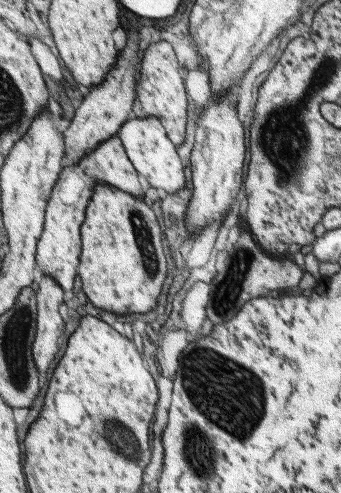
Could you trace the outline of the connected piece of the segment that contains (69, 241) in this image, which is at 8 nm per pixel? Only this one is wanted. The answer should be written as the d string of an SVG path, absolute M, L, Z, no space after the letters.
M119 135L101 143L81 162L70 163L70 166L66 168L66 173L64 171L62 174L54 190L50 207L47 209L46 231L39 243L38 262L40 268L59 282L66 292L75 290L75 284L79 278L84 251L81 229L87 220L95 186L99 183L109 183L136 197L145 196L147 185L141 180L141 173L131 160L124 140Z

